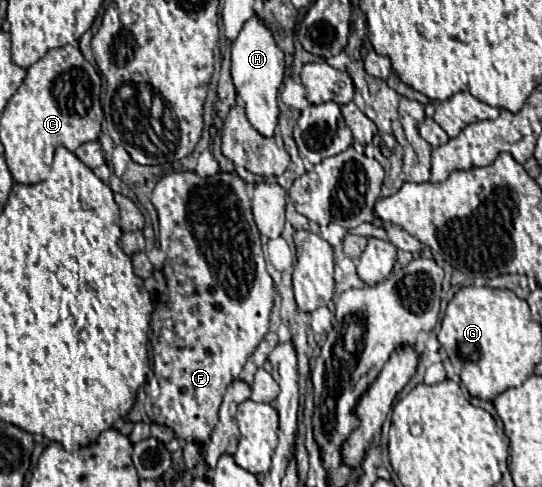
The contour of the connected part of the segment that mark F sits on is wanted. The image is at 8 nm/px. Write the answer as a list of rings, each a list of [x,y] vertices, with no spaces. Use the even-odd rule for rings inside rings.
[[[181,171],[181,173],[169,173],[165,177],[159,179],[159,183],[153,189],[153,197],[151,197],[157,215],[159,215],[159,249],[167,255],[165,263],[163,263],[163,273],[165,273],[165,281],[167,291],[159,296],[159,303],[155,305],[153,313],[151,313],[151,336],[150,342],[153,348],[153,371],[154,378],[145,384],[145,392],[149,397],[159,397],[165,395],[169,399],[169,409],[155,409],[153,421],[159,425],[167,425],[175,431],[175,435],[187,443],[197,443],[197,445],[205,445],[211,439],[211,431],[215,427],[217,419],[217,411],[223,399],[223,393],[227,389],[227,385],[239,375],[239,371],[245,367],[247,359],[251,357],[251,353],[257,349],[257,345],[261,343],[261,339],[267,335],[269,331],[269,313],[273,309],[273,299],[275,299],[275,287],[273,287],[273,279],[265,269],[265,257],[261,251],[261,235],[259,229],[253,221],[251,215],[251,201],[247,195],[247,183],[237,175],[237,173],[225,173],[219,171],[211,177],[199,177],[197,173],[191,171]]]

